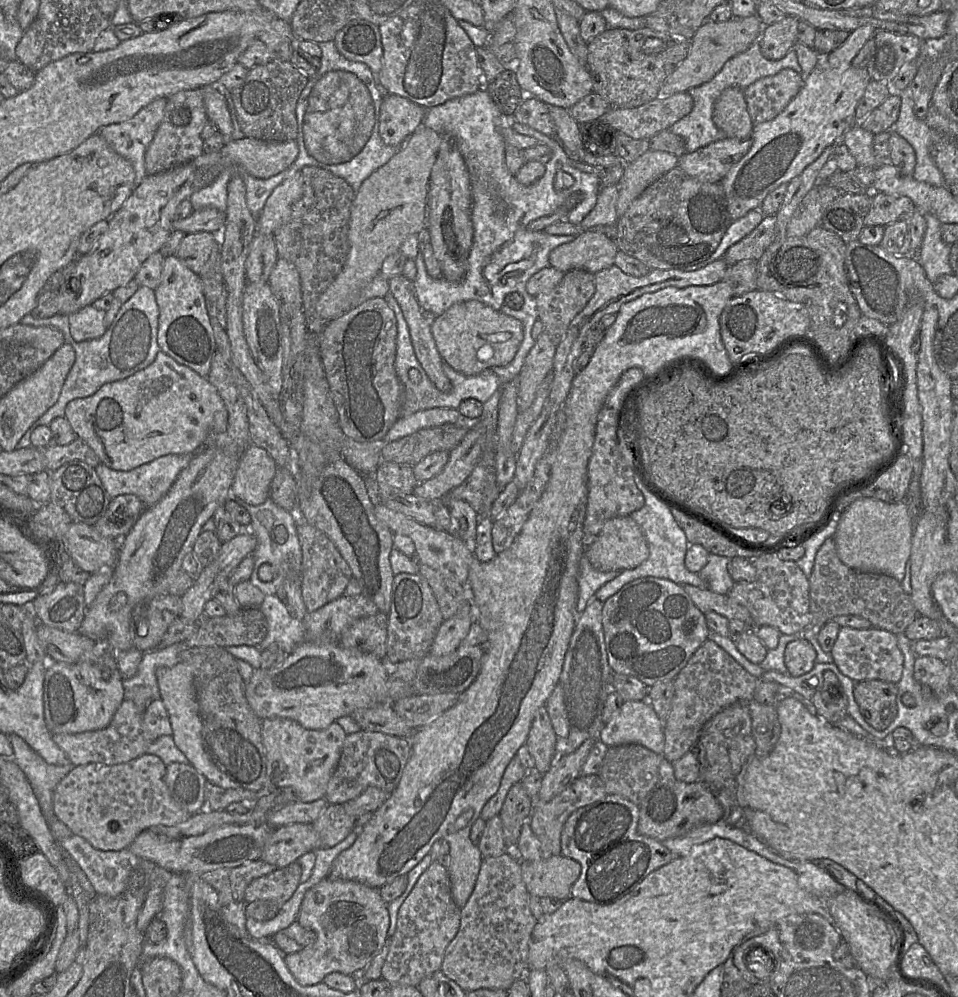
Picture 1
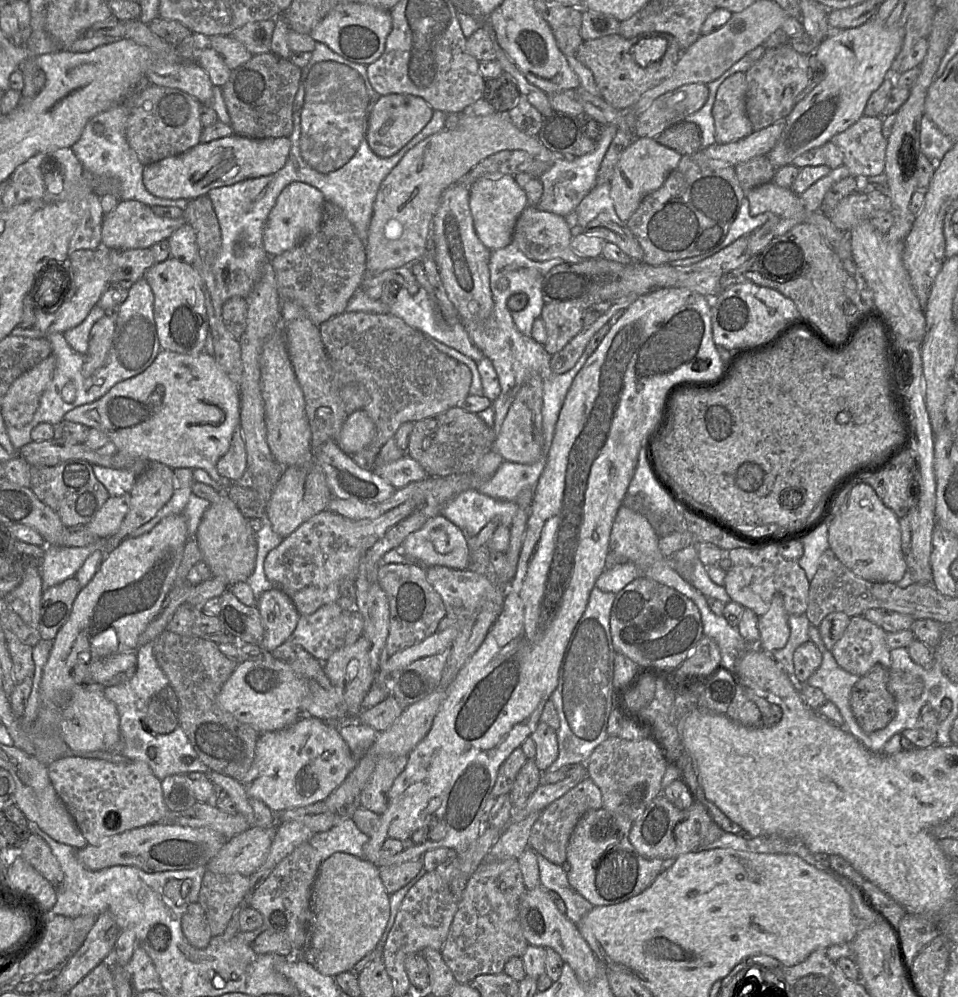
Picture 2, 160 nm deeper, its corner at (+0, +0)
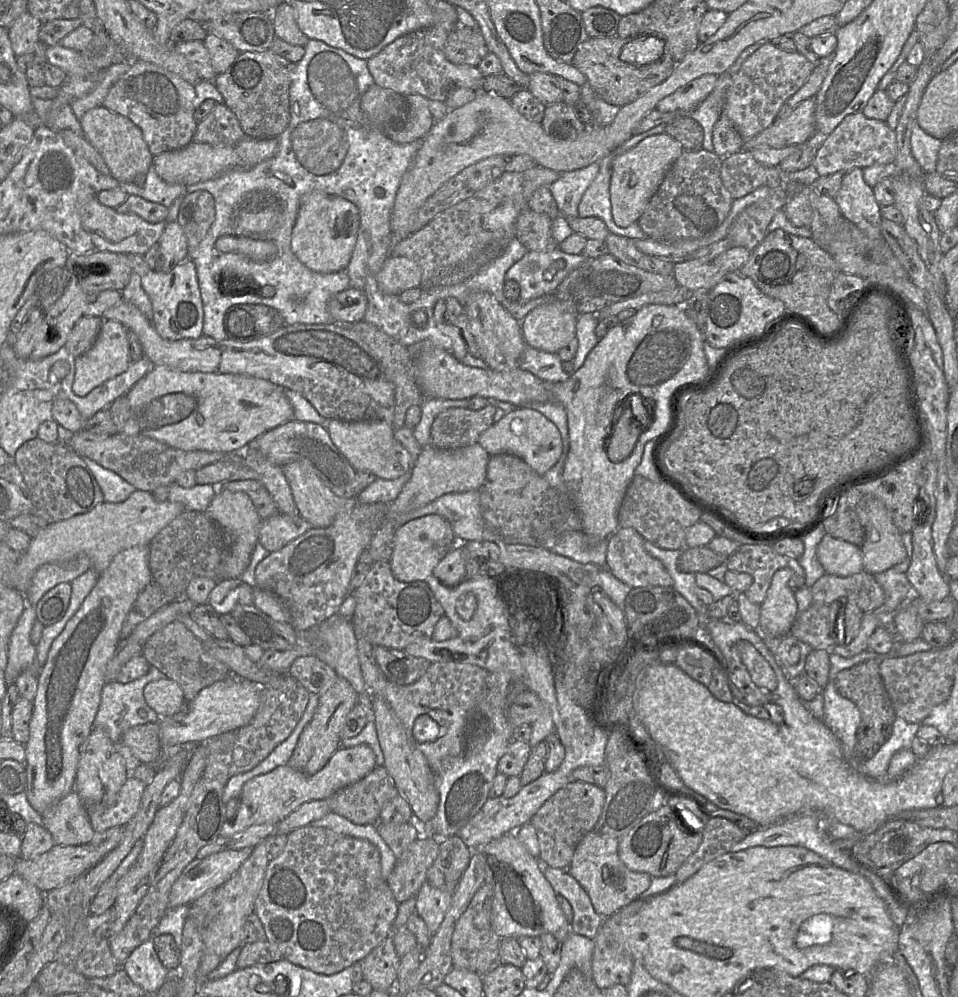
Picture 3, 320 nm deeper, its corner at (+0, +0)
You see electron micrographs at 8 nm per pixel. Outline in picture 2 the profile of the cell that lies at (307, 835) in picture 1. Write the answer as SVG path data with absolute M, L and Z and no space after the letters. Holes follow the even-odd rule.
M249 828L226 839L219 852L205 866L218 874L250 876L266 860L276 828Z

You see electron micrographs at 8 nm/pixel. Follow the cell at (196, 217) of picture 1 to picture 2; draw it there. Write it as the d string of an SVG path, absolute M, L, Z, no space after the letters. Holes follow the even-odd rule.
M119 201L117 207L103 217L101 246L117 251L150 249L154 244L168 240L184 224L186 222L182 217L176 219L159 217L150 207L137 201Z

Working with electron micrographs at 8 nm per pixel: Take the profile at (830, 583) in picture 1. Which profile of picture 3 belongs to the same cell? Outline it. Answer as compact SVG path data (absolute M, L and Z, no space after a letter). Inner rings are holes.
M866 571L847 577L825 573L811 586L811 593L811 603L854 601L864 613L874 612L886 599L874 575Z

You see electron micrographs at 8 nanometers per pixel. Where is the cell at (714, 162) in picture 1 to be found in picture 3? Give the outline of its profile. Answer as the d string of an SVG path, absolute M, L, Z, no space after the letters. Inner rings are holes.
M815 100L801 102L785 118L777 118L768 128L744 140L743 149L783 148L806 143L816 133Z

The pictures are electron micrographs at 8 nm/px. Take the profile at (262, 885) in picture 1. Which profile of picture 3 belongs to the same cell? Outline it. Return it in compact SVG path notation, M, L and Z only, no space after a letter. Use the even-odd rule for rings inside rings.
M308 825L290 832L287 835L287 842L283 851L276 858L269 861L263 884L255 900L254 913L263 925L267 940L279 947L284 959L315 973L332 975L351 966L355 962L361 962L374 947L387 937L391 937L398 904L382 876L380 853L375 845L367 840L339 834L327 828Z

